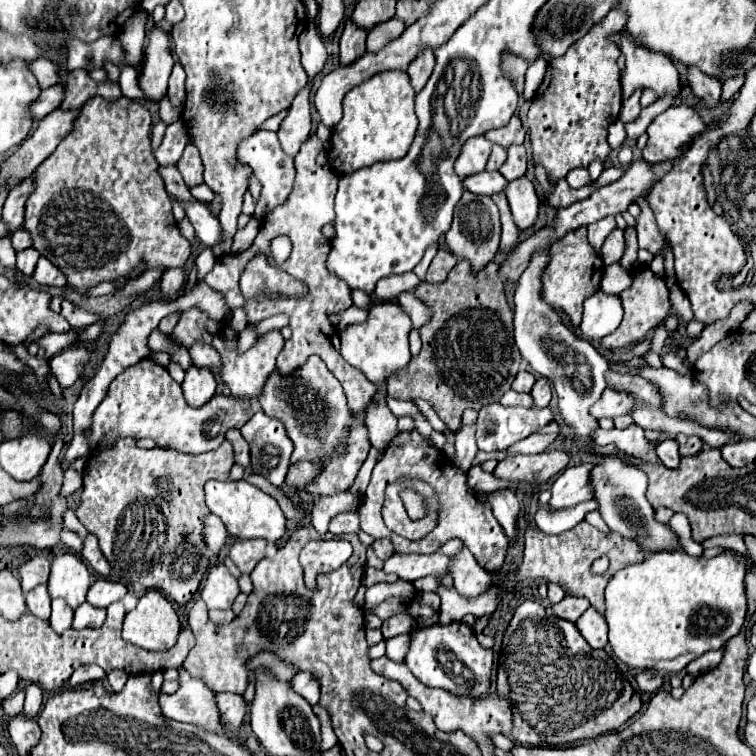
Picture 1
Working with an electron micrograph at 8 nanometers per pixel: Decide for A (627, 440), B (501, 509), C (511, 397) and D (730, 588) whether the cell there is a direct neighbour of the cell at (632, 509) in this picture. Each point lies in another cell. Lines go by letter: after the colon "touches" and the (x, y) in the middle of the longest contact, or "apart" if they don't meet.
A: touches (629, 456)
B: apart
C: apart
D: touches (665, 550)

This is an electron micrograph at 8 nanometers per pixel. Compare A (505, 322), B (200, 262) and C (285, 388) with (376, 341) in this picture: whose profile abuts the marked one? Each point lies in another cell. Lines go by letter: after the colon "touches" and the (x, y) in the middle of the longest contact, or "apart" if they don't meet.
A: touches (398, 371)
B: apart
C: apart

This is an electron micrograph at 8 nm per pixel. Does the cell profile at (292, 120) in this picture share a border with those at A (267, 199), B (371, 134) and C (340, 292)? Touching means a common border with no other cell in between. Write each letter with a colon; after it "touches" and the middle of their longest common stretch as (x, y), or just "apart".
A: touches (281, 146)
B: apart
C: touches (300, 145)

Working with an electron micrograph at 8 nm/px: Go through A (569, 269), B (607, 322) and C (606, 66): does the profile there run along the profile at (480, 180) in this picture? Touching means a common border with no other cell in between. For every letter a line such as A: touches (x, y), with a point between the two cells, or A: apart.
A: apart
B: apart
C: apart

